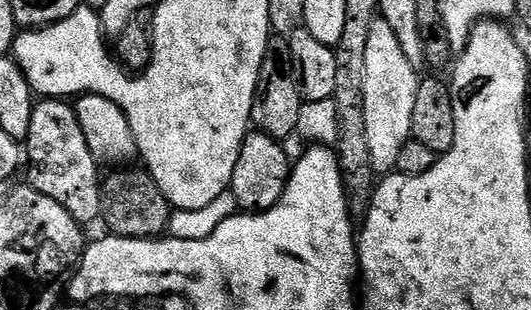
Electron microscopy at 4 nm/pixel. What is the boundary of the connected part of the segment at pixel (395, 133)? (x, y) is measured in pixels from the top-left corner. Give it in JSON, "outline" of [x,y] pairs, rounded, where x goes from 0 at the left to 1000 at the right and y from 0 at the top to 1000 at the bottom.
{"outline":[[[710,55],[689,139],[685,248],[689,455],[697,461],[697,529],[710,565],[731,568],[744,552],[757,477],[776,445],[780,310],[787,310],[793,261],[793,242],[757,171],[734,77],[727,77],[723,58]]]}

